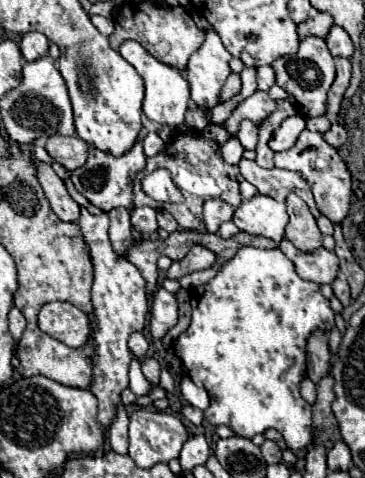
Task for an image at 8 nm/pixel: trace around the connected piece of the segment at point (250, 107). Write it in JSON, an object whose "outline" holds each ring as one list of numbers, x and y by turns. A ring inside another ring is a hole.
{"outline":[[257,89,253,95,245,99,236,108,236,111,230,115,230,119,224,123,224,127,226,127,230,133,236,133,242,119,250,119,250,121,254,121,256,125,260,125,260,121,262,121,264,117,268,117,268,113,272,113,272,109,276,109,276,103,268,97,267,92]]}

